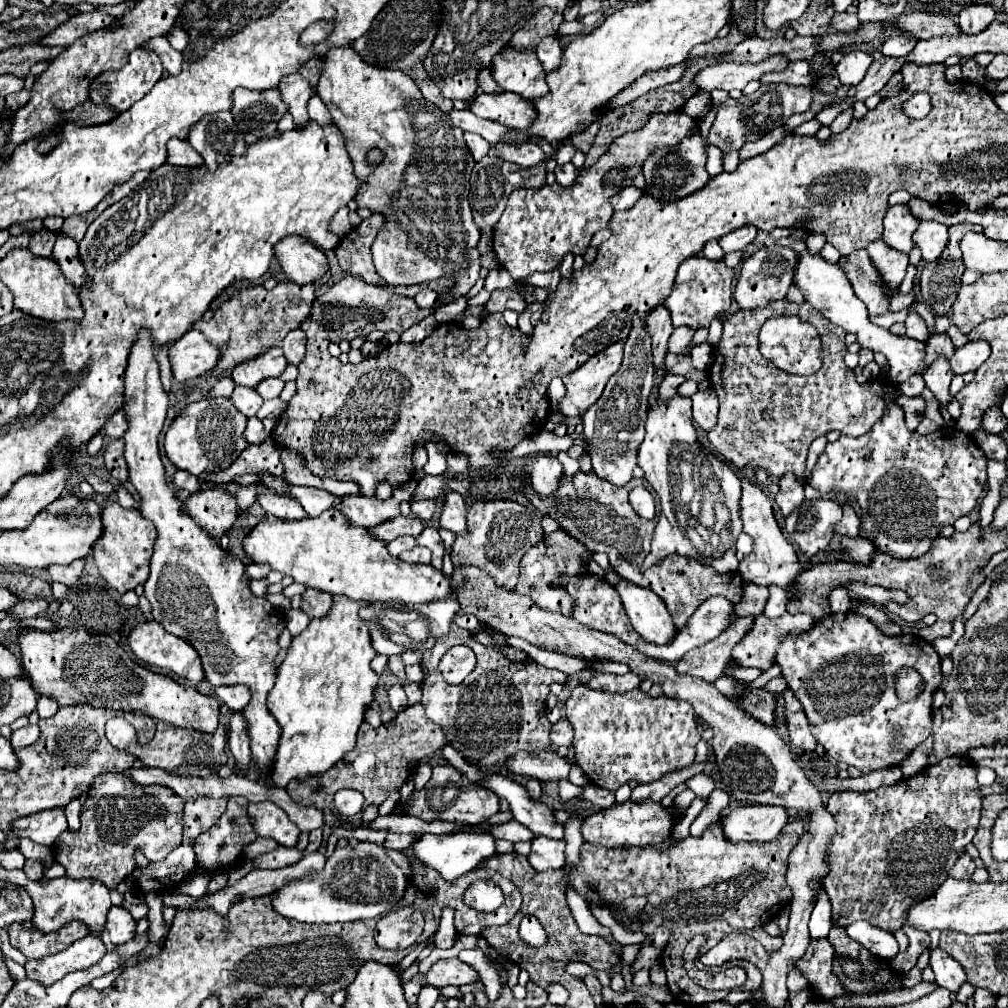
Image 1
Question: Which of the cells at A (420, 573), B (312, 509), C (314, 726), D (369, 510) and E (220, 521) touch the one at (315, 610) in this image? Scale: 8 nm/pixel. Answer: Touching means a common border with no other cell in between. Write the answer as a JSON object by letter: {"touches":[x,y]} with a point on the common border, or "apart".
{"A":{"touches":[321,590]},"B":"apart","C":{"touches":[327,613]},"D":"apart","E":"apart"}

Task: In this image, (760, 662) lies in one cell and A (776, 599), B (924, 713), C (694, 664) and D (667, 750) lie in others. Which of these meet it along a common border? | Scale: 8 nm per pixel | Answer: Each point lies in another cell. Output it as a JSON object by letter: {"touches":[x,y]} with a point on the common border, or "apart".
{"A":{"touches":[773,618]},"B":{"touches":[785,636]},"C":{"touches":[741,639]},"D":"apart"}

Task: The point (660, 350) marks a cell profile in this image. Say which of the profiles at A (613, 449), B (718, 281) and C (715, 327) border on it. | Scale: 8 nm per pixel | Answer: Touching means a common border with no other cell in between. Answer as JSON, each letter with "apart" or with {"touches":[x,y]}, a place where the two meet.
{"A":{"touches":[650,348]},"B":{"touches":[669,314]},"C":"apart"}

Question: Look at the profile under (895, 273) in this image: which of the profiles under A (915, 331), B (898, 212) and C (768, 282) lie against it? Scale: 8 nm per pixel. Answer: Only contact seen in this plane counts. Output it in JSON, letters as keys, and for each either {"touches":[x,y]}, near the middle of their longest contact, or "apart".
{"A":"apart","B":{"touches":[892,248]},"C":"apart"}

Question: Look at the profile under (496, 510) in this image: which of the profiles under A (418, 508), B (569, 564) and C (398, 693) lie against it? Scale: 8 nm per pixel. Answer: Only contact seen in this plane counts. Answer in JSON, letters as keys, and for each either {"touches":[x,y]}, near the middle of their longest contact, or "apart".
{"A":"apart","B":{"touches":[521,559]},"C":"apart"}

